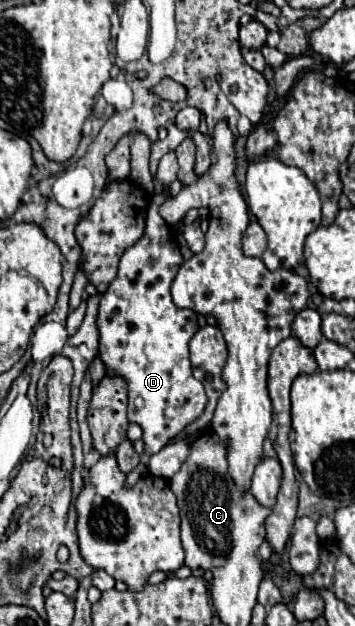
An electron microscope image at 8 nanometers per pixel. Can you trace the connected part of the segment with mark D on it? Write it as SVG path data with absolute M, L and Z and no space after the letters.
M167 193L151 199L145 235L123 253L117 277L107 293L101 295L97 315L99 357L109 373L121 375L127 381L127 417L143 429L145 461L201 417L207 405L205 389L193 377L189 363L189 341L199 329L197 315L189 309L177 309L169 291L183 257L167 223L159 215L159 207L167 199Z

